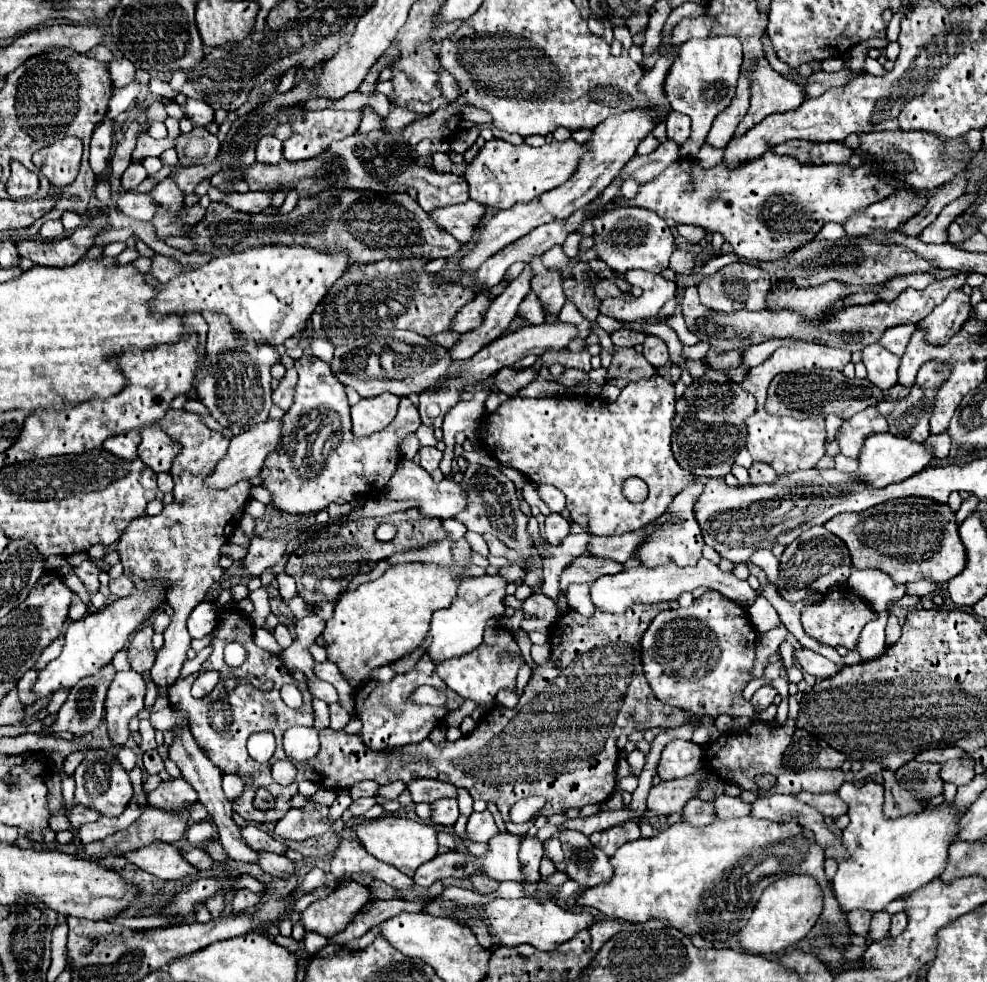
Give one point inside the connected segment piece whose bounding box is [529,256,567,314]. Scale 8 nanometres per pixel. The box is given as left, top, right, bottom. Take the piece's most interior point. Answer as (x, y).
(547, 284)

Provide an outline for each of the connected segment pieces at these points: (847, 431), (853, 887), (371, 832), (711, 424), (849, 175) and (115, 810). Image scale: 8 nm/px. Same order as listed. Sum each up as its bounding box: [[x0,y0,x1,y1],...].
[[837,406,887,458],[833,782,963,912],[355,816,437,878],[671,370,755,478],[621,152,893,260],[75,748,133,818]]

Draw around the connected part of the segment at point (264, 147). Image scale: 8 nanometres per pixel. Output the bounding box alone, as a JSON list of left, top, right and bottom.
[255,136,283,164]

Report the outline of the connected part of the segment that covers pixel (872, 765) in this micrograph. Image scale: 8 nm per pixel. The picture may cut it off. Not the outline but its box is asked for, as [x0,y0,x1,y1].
[855,760,882,780]

